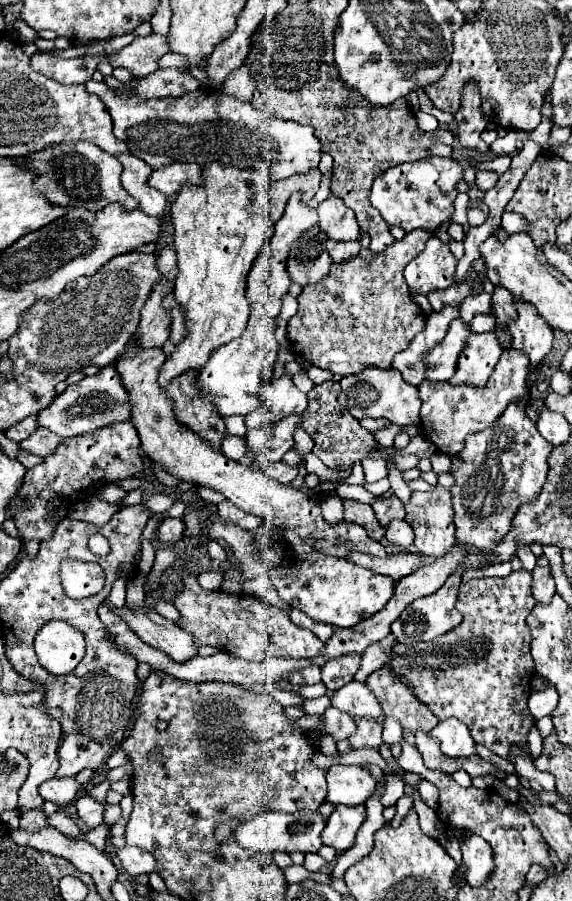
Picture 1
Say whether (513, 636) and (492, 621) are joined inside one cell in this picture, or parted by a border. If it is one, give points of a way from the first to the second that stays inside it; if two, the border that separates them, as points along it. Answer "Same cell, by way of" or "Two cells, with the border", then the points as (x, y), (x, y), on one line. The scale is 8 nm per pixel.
Same cell, by way of (498, 637)

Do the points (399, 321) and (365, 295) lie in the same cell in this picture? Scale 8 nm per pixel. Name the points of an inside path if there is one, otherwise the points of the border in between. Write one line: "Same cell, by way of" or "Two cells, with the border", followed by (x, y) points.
Same cell, by way of (391, 322), (391, 311), (373, 299)

